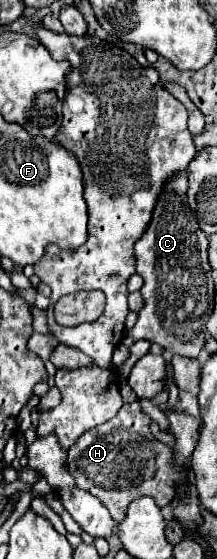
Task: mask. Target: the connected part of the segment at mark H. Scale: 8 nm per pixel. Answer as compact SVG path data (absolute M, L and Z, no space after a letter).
M139 402L125 404L113 420L85 432L71 446L69 470L75 484L97 496L117 522L125 518L127 506L139 496L155 498L161 508L171 504L177 496L183 468L171 466L171 448L159 442L149 426L151 418L143 412Z

